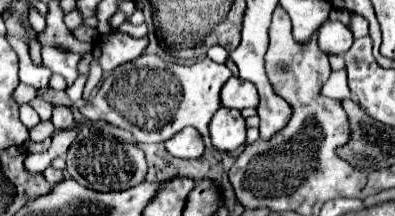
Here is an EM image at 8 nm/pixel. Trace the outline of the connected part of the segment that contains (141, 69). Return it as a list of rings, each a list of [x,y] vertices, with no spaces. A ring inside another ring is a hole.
[[[140,56],[130,64],[122,64],[104,78],[98,94],[80,112],[88,120],[104,120],[116,128],[134,134],[136,142],[166,142],[186,126],[194,126],[202,136],[207,149],[212,149],[209,136],[210,118],[220,108],[220,88],[232,72],[226,64],[210,58],[198,60],[190,66],[162,60],[160,56]],[[178,84],[182,96],[178,96]]]

